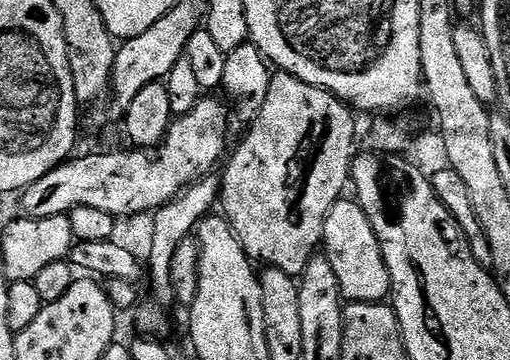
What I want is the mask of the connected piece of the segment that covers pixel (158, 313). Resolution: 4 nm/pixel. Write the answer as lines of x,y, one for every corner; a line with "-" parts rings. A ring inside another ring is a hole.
206,175
188,186
180,196
167,203
163,209
156,209
152,214
154,226
150,229
150,265
148,261
148,281
154,288
154,301
139,304
133,314
134,321
138,324
139,334
150,339
165,338
165,333
170,329
170,317
166,314
166,309
162,305
175,304
174,288
172,287
172,258
176,255
176,247
184,243
197,230
198,222
203,217
211,216
210,209
219,204
220,201
220,181
217,176

